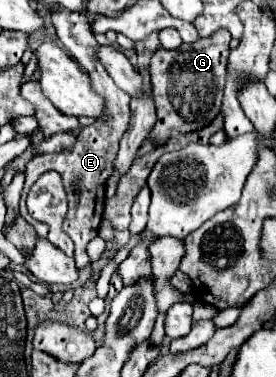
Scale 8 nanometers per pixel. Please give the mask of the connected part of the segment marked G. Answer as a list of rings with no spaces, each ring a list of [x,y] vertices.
[[[217,30],[209,38],[199,38],[191,44],[183,42],[175,50],[161,48],[153,54],[149,74],[157,106],[157,122],[151,130],[149,140],[163,144],[163,140],[169,140],[177,134],[201,130],[203,126],[207,126],[207,122],[213,122],[213,118],[221,112],[223,88],[227,80],[229,40],[231,34],[227,30]]]

